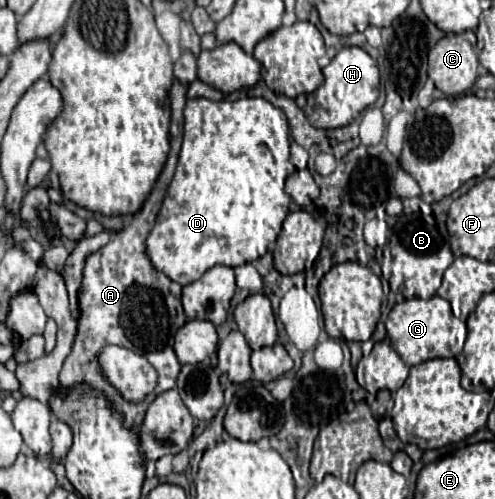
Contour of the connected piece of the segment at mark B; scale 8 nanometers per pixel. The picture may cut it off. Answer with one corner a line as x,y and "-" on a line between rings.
415,207
413,211
405,209
405,213
399,217
399,221
393,227
393,235
384,248
380,262
382,276
388,277
391,292
401,293
405,299
413,299
413,297
429,299
429,297
433,297
441,285
445,269
453,263
453,253
449,247
447,229
443,225
437,225
433,215
423,215
423,213
431,213
431,211
421,211
421,209
429,209
429,207

